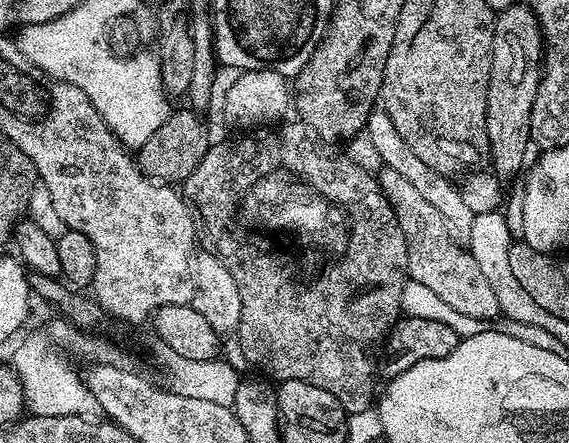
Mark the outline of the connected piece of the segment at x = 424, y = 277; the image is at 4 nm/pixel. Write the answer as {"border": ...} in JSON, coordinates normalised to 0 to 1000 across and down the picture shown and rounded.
{"border":[[[677,377],[666,384],[661,391],[664,420],[685,451],[692,483],[699,494],[710,494],[710,512],[717,508],[714,612],[719,632],[745,639],[752,657],[773,666],[773,675],[780,675],[787,693],[808,702],[808,711],[822,711],[822,720],[849,729],[866,727],[861,722],[877,713],[872,661],[865,657],[824,560],[794,542],[773,476],[766,476],[766,467],[759,467],[759,458],[752,458],[752,449],[745,449],[745,440],[738,440],[738,431],[731,431],[731,422],[724,422],[724,413],[710,404],[710,395]]]}

